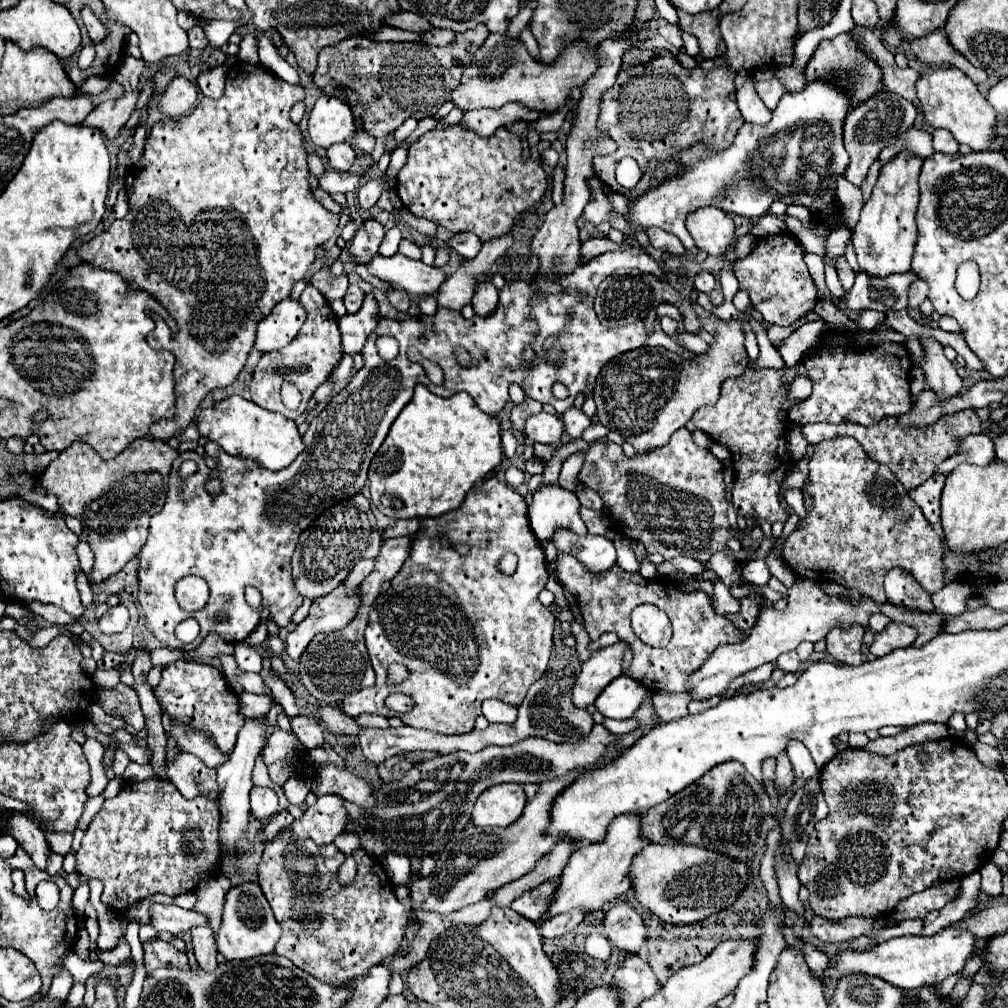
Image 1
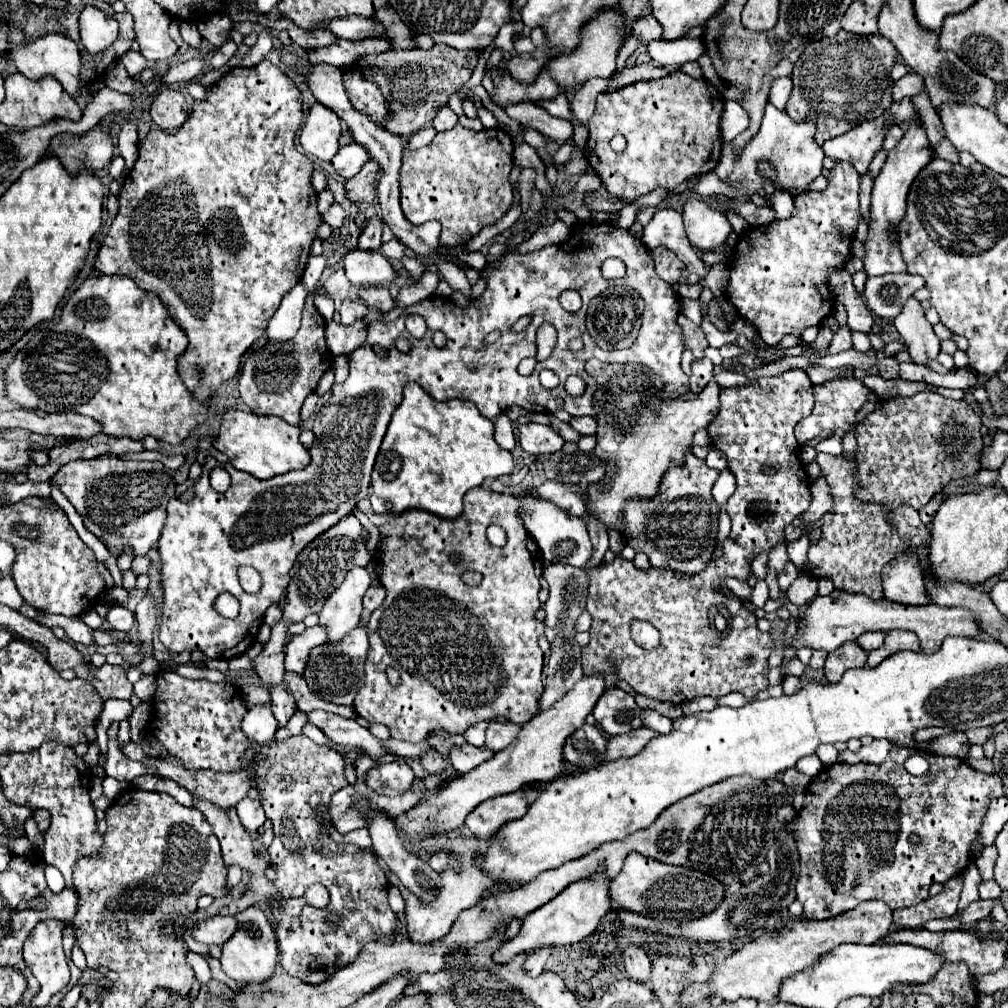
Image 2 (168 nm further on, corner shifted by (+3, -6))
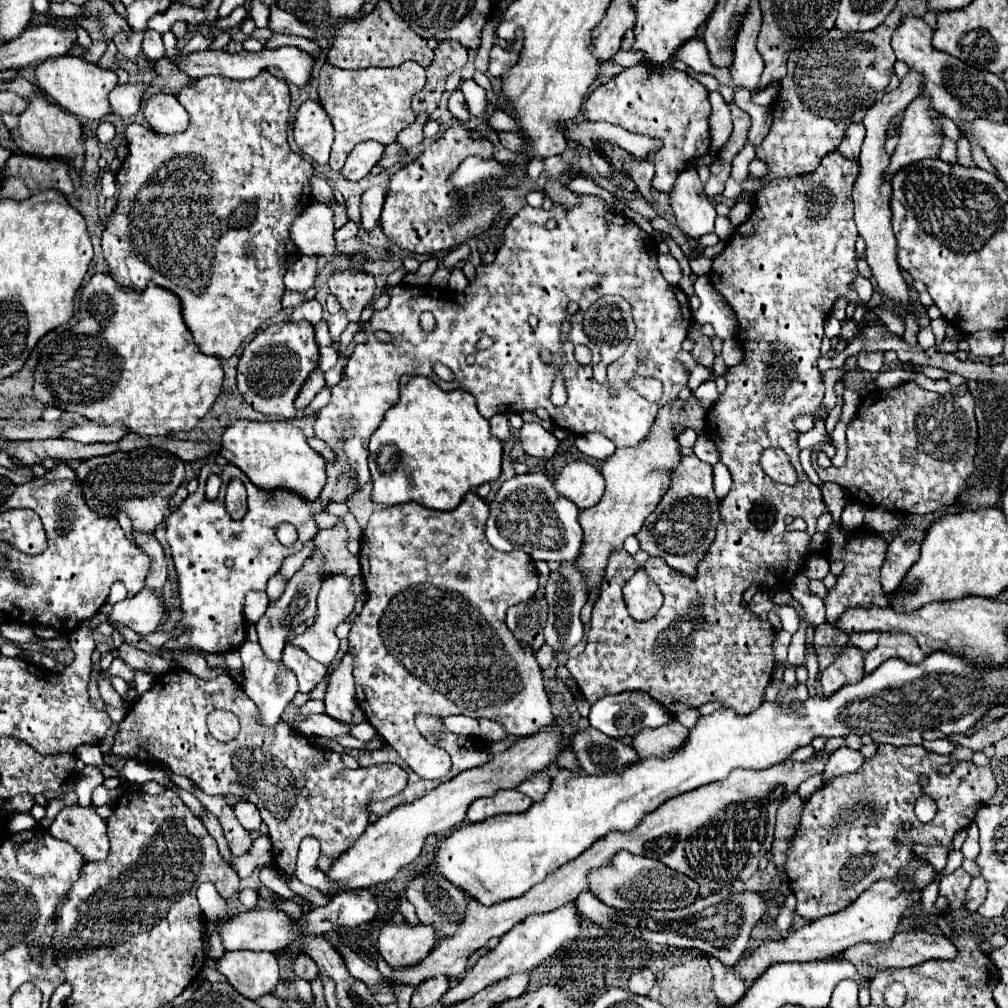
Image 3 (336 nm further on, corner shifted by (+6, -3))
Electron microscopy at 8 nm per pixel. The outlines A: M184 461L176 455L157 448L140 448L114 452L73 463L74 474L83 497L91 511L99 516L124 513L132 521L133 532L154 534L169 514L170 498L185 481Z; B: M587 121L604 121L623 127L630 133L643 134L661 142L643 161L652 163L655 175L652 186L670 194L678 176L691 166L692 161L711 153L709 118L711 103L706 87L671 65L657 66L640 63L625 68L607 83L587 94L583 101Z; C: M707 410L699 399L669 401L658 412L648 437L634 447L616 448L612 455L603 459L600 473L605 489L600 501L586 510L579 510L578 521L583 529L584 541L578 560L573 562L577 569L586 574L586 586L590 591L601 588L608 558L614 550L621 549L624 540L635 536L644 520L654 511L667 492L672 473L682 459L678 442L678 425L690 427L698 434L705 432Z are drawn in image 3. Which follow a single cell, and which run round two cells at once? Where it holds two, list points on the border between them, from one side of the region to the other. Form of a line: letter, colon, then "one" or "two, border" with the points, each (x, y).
A: one
B: one
C: one

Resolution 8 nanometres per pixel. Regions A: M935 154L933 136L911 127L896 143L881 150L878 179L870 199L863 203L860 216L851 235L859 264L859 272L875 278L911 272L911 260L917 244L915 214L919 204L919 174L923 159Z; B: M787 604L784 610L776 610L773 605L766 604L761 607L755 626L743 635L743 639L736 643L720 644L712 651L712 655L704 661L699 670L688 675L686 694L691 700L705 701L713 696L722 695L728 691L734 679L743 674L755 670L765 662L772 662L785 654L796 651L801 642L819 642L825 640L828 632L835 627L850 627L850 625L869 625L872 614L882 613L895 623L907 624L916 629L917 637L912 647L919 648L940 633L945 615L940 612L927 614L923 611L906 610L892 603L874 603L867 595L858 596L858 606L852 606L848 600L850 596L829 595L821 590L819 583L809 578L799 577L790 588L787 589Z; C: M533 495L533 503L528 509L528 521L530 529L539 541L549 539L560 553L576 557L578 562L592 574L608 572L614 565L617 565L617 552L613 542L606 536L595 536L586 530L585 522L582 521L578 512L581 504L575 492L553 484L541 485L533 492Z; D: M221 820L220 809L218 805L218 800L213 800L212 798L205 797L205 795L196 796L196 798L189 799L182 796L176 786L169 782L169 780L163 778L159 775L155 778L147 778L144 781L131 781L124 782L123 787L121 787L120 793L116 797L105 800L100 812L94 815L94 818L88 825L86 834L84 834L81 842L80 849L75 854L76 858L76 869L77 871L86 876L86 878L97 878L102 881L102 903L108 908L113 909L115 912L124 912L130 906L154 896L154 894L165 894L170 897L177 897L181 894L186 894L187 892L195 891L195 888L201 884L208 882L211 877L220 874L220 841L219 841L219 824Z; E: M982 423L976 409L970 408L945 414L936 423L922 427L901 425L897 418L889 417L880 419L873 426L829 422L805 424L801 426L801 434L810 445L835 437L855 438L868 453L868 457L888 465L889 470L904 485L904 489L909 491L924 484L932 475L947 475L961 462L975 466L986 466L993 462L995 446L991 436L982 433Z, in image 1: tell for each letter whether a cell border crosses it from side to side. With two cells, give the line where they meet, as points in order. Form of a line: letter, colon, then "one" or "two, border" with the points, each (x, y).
A: two, border (923, 158), (905, 150), (881, 166)
B: one
C: two, border (587, 533), (576, 534), (568, 529), (559, 528), (550, 539)
D: one
E: two, border (981, 433), (967, 433), (959, 437), (956, 440), (955, 451), (935, 468), (935, 474)

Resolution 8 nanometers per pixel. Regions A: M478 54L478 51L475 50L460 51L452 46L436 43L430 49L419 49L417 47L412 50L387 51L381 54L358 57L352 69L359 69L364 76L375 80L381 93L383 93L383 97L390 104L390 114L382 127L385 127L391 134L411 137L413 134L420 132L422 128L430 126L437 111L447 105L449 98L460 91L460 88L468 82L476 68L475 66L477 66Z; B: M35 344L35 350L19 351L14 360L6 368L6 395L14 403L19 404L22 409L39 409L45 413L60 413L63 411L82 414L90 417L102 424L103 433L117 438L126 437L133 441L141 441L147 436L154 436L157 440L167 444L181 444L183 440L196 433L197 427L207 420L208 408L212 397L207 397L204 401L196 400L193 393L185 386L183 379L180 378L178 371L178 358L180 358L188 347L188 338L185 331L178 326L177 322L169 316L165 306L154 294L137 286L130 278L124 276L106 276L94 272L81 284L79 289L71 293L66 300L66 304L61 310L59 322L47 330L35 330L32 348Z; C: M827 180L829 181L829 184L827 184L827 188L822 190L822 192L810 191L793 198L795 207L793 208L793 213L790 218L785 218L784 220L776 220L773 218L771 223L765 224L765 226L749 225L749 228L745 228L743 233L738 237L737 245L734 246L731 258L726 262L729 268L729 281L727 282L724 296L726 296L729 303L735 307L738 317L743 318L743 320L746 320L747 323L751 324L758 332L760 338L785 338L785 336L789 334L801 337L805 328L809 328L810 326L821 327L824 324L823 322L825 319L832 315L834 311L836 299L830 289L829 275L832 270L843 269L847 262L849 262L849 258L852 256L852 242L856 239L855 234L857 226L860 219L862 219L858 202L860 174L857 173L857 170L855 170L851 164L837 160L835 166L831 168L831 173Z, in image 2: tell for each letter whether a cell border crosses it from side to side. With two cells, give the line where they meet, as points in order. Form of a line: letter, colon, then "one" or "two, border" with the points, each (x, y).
A: one
B: one
C: one

